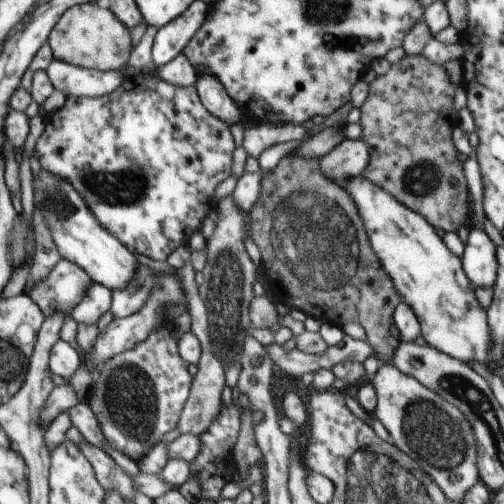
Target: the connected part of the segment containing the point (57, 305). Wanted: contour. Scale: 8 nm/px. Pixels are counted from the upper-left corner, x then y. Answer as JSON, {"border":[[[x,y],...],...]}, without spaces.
{"border":[[[62,259],[47,280],[36,286],[29,295],[42,310],[45,318],[54,312],[70,316],[76,304],[86,296],[92,278],[72,262]]]}

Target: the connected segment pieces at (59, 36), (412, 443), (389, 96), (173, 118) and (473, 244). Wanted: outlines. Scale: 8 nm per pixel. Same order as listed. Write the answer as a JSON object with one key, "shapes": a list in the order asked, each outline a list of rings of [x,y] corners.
{"shapes":[[[[85,3],[64,12],[48,38],[54,59],[84,69],[123,70],[132,56],[129,28],[108,8]]],[[[384,364],[374,374],[371,384],[377,395],[377,406],[372,417],[388,430],[391,443],[410,456],[433,479],[449,501],[462,503],[464,494],[481,481],[481,477],[477,466],[474,430],[460,408],[412,376],[399,372],[391,364]]],[[[405,55],[401,62],[392,64],[384,76],[370,84],[369,96],[360,110],[361,140],[370,152],[364,178],[380,186],[402,205],[418,211],[434,228],[445,233],[457,233],[458,228],[470,226],[472,198],[468,193],[463,162],[458,160],[458,150],[452,133],[458,126],[459,111],[454,108],[454,97],[459,86],[452,84],[444,65],[434,64],[421,55]]],[[[140,74],[128,78],[130,82],[139,82],[140,86],[134,90],[126,92],[122,88],[115,92],[100,97],[78,97],[70,95],[66,104],[61,110],[55,114],[44,116],[46,129],[38,138],[37,149],[40,165],[46,171],[53,173],[53,176],[68,182],[85,201],[85,204],[92,210],[93,216],[98,222],[108,229],[121,244],[130,249],[130,252],[142,254],[146,258],[152,258],[156,261],[165,262],[178,246],[186,246],[186,242],[190,240],[190,234],[200,230],[202,220],[208,216],[208,212],[212,210],[212,200],[214,200],[214,190],[220,184],[220,180],[228,178],[232,172],[232,152],[234,152],[234,140],[230,134],[231,126],[225,124],[224,121],[218,120],[208,107],[201,101],[200,94],[197,93],[195,86],[176,87],[172,84],[161,80],[156,74]]],[[[470,227],[470,235],[461,257],[462,270],[473,288],[493,288],[497,280],[496,246],[485,230]]]]}

